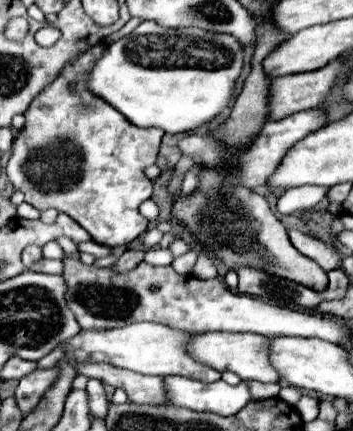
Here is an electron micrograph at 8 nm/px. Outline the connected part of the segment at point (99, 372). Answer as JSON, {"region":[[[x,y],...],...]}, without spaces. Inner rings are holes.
{"region":[[[85,362],[75,366],[79,374],[89,378],[97,378],[109,386],[123,388],[131,402],[135,404],[167,404],[163,378],[159,376],[145,376],[125,368],[115,368],[105,362]]]}

